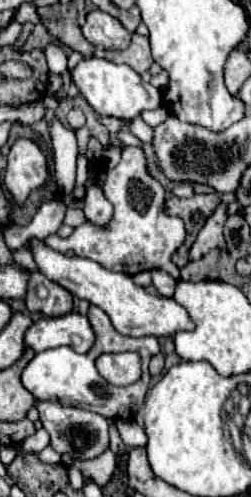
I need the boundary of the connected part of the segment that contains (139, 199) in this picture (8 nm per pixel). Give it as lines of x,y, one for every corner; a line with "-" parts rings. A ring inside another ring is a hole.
124,146
122,160
116,168
104,172
102,190
108,192
108,198
114,206
114,216
106,228
98,228
96,224
86,222
84,226
74,228
72,236
60,238
58,234
46,236
42,242
56,252
72,250
76,256
94,260
112,272
124,272
134,276
142,270
160,268
166,270
172,278
180,278
180,270
172,264
172,254
186,238
186,228
180,218
172,218
164,212
166,192
158,182
146,172
146,158
140,148

